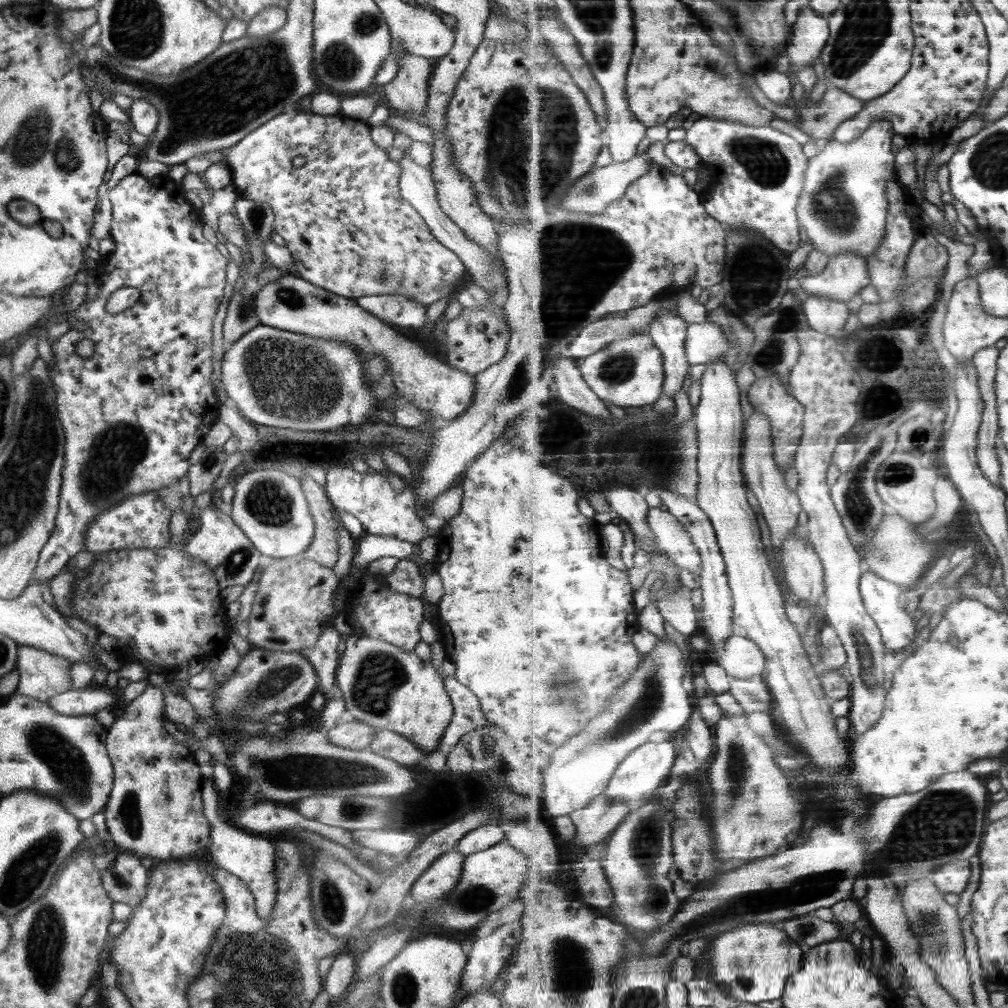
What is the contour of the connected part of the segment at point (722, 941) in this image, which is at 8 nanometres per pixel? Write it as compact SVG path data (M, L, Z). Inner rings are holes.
M752 923L736 927L716 937L708 950L714 980L724 984L730 994L751 1004L784 998L789 980L802 970L806 954L802 944L796 942L785 928L776 928L776 923Z

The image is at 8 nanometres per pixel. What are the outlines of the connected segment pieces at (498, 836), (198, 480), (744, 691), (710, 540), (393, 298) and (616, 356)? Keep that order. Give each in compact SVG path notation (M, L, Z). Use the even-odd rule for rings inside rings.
M486 824L474 827L468 834L462 836L454 850L469 855L474 852L480 852L493 844L500 842L505 838L505 825Z
M207 446L199 462L189 466L187 478L189 479L190 492L193 497L207 490L213 490L213 483L224 468L228 453L223 447Z
M756 675L747 679L733 678L729 692L747 713L773 710L774 697L766 675Z
M660 490L664 494L664 502L668 506L668 510L676 515L680 522L686 525L686 528L693 536L693 541L702 551L704 561L703 574L701 575L700 588L703 590L703 611L702 632L706 634L711 643L714 645L724 645L730 640L734 631L734 605L732 602L733 589L730 587L730 576L727 570L725 557L723 556L722 547L718 540L717 529L714 526L710 515L699 505L699 501L682 496L678 492L672 490Z
M374 295L360 297L355 301L366 311L388 324L420 328L428 325L427 307L400 295Z
M647 331L618 339L610 346L580 361L584 378L600 398L618 406L645 407L658 402L665 392L665 352Z

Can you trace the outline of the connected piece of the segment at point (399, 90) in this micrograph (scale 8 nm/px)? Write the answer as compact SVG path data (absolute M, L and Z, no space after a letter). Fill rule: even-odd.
M398 50L398 55L397 76L383 87L383 95L392 112L418 123L418 118L426 113L432 69L427 58L412 56L402 50Z

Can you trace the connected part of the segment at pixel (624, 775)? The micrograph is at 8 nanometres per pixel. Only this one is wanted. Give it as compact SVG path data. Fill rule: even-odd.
M674 740L661 743L649 742L637 748L616 771L606 790L606 795L610 795L616 801L628 801L630 804L640 806L648 798L654 797L654 792L666 784L676 764L678 752Z

